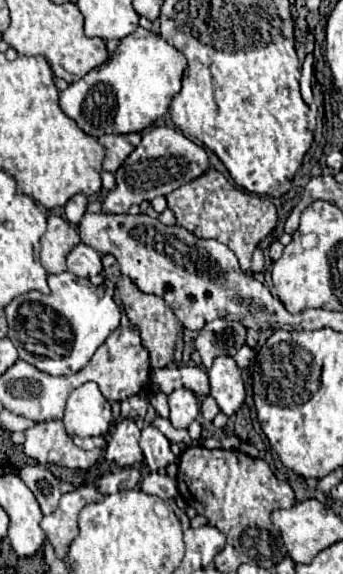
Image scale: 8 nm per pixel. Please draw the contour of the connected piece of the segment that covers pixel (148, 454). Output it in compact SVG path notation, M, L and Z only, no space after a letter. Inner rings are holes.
M147 426L141 430L141 450L151 472L163 472L177 460L169 448L169 440L155 426Z

